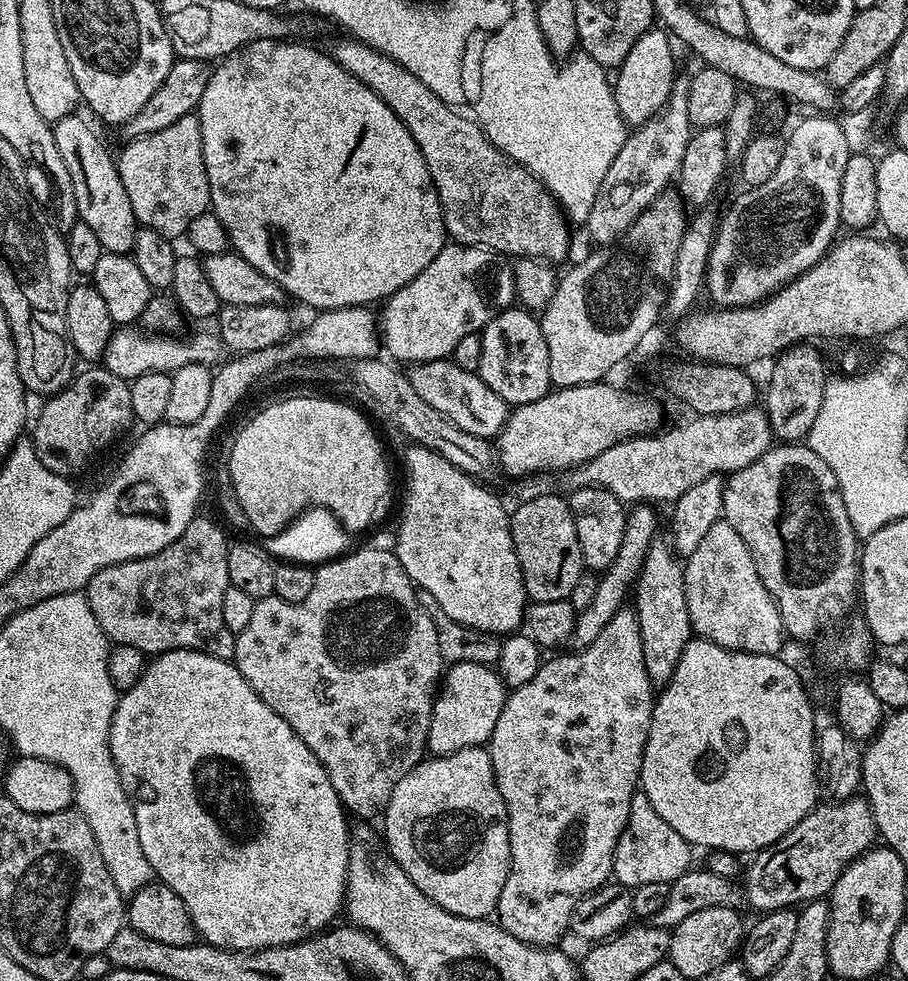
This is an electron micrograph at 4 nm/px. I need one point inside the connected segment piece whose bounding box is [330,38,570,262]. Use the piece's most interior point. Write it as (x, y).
(487, 199)

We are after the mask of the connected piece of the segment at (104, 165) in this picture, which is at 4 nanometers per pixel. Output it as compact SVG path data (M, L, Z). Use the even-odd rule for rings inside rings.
M68 115L52 124L54 146L58 146L58 154L62 154L62 162L66 162L70 170L76 215L79 223L94 230L105 252L127 256L132 251L138 231L134 206L130 206L130 198L126 195L126 186L122 186L122 178L116 169L113 155L111 157L108 154L108 148L100 141L99 134L78 115Z

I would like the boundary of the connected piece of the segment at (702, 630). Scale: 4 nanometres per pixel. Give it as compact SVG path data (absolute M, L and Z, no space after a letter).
M722 518L714 522L706 538L702 538L698 550L687 556L684 593L692 630L699 639L735 652L767 656L783 653L786 633L782 626L782 614L778 614L778 606L770 590L762 586L754 558L746 542L742 542L742 534L738 534L738 530L734 530L727 520Z

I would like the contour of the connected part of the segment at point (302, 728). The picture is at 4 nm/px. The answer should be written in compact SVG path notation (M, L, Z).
M360 548L357 552L349 551L340 555L336 559L321 563L316 568L314 578L314 590L310 590L307 598L302 598L302 602L291 604L282 602L275 594L268 596L265 600L257 600L254 606L254 615L251 616L246 630L242 630L235 637L235 657L236 669L250 682L254 694L278 714L310 746L314 758L322 762L334 790L338 794L340 803L353 817L356 816L376 816L379 817L387 808L390 802L390 794L394 794L394 786L414 770L414 766L425 759L428 746L428 731L430 730L430 718L432 717L432 701L438 691L438 685L442 679L442 669L445 667L444 660L440 657L440 647L438 646L438 630L422 610L422 606L416 597L418 589L413 584L406 570L402 570L402 562L398 562L395 551L384 548Z

